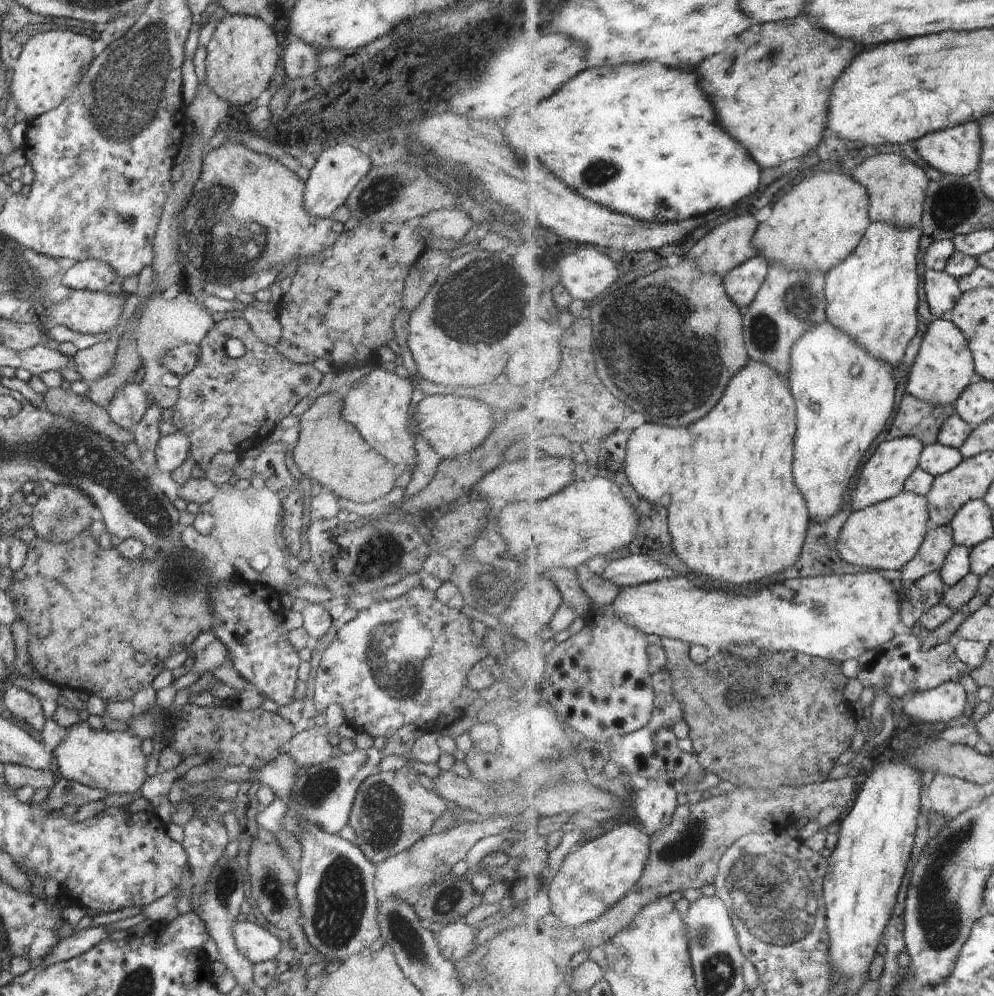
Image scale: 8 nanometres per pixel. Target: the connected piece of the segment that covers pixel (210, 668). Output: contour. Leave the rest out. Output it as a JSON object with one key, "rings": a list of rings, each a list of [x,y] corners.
{"rings":[[[212,631],[200,634],[193,643],[194,654],[191,657],[193,660],[191,671],[200,677],[206,673],[214,674],[216,668],[222,667],[223,664],[230,661],[230,653]]]}

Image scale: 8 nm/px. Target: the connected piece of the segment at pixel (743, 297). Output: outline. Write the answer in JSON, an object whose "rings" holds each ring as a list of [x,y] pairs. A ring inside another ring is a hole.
{"rings":[[[758,256],[735,268],[725,276],[727,293],[739,306],[745,310],[752,306],[759,292],[767,282],[770,266],[766,257]]]}

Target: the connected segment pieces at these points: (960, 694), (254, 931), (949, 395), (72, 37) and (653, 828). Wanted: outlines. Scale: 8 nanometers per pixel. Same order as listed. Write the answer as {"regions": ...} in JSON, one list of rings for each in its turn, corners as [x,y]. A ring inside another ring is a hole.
{"regions":[[[[950,681],[926,692],[913,690],[901,703],[905,715],[918,726],[952,722],[964,716],[968,706],[968,692],[962,683]]],[[[240,918],[231,928],[236,946],[254,964],[275,960],[284,942],[251,918]]],[[[937,318],[926,333],[913,366],[909,392],[937,405],[956,404],[963,392],[977,379],[976,359],[966,333],[950,318]]],[[[64,30],[39,32],[32,36],[15,60],[12,80],[9,82],[11,94],[19,111],[31,120],[60,106],[90,68],[94,58],[93,41],[94,39],[86,34],[78,36],[74,32]]],[[[652,779],[632,788],[634,809],[651,838],[670,829],[680,806],[673,783]]]]}

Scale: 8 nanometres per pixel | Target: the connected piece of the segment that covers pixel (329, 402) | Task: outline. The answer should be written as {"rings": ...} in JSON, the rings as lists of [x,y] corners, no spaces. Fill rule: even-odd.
{"rings":[[[341,393],[320,395],[300,416],[299,439],[293,449],[293,458],[304,478],[316,478],[324,490],[358,504],[372,500],[379,502],[395,488],[401,470],[374,451],[359,430],[343,419]]]}

